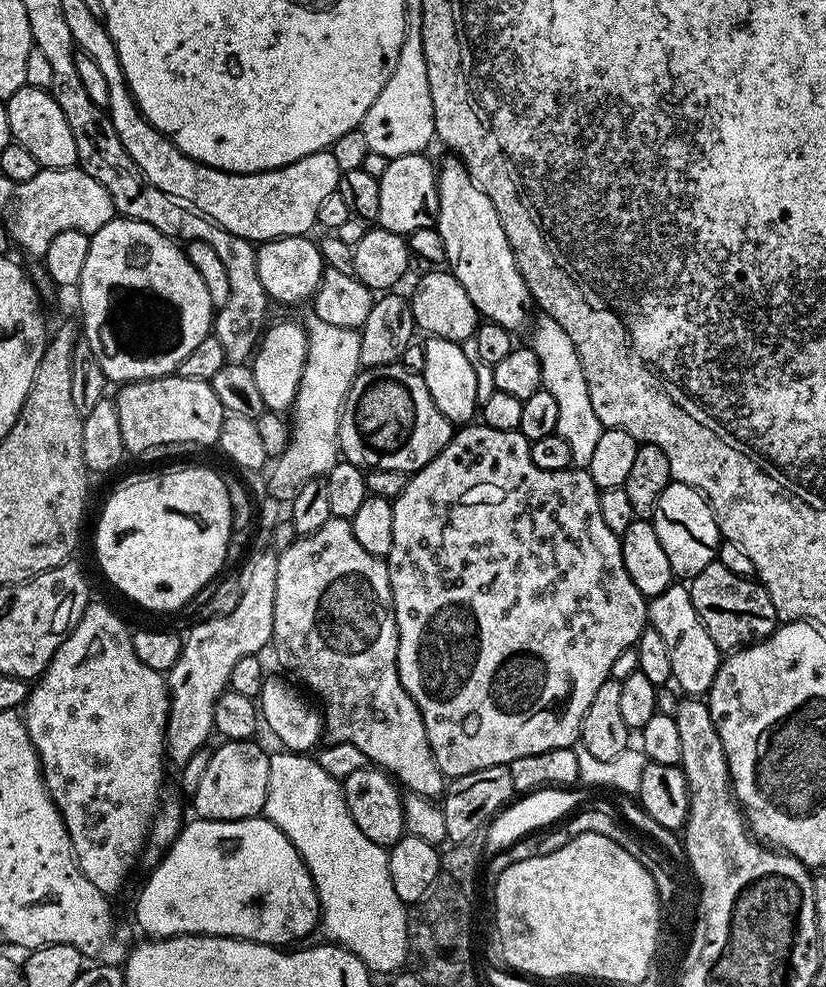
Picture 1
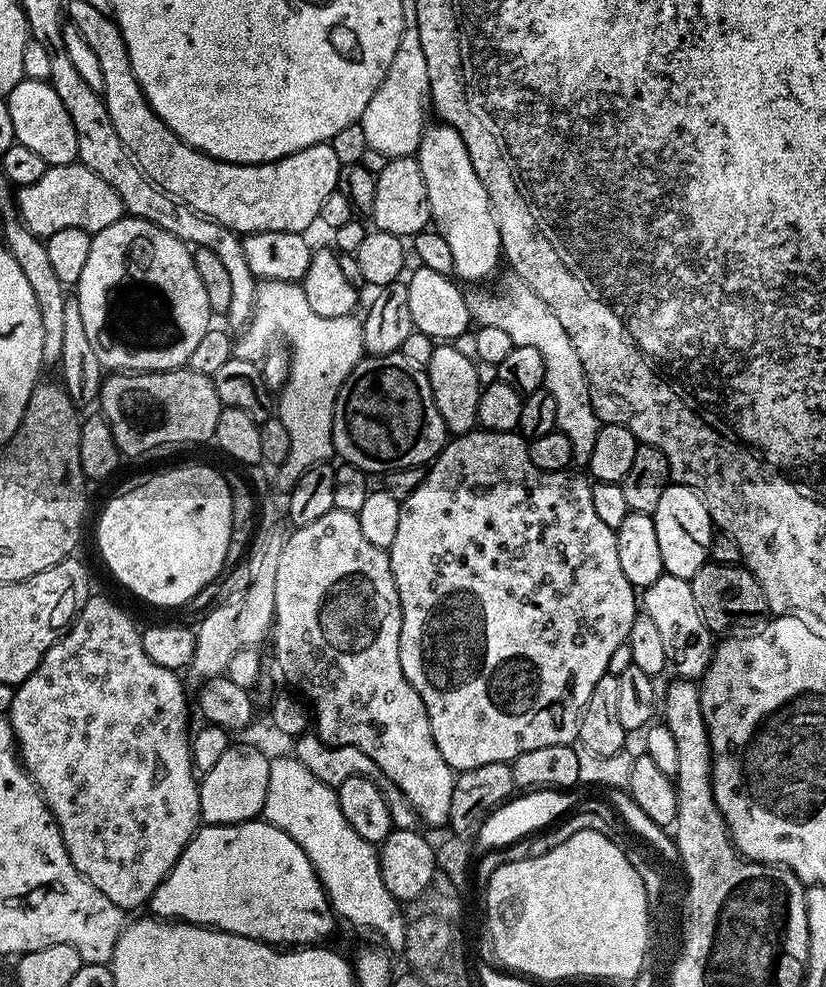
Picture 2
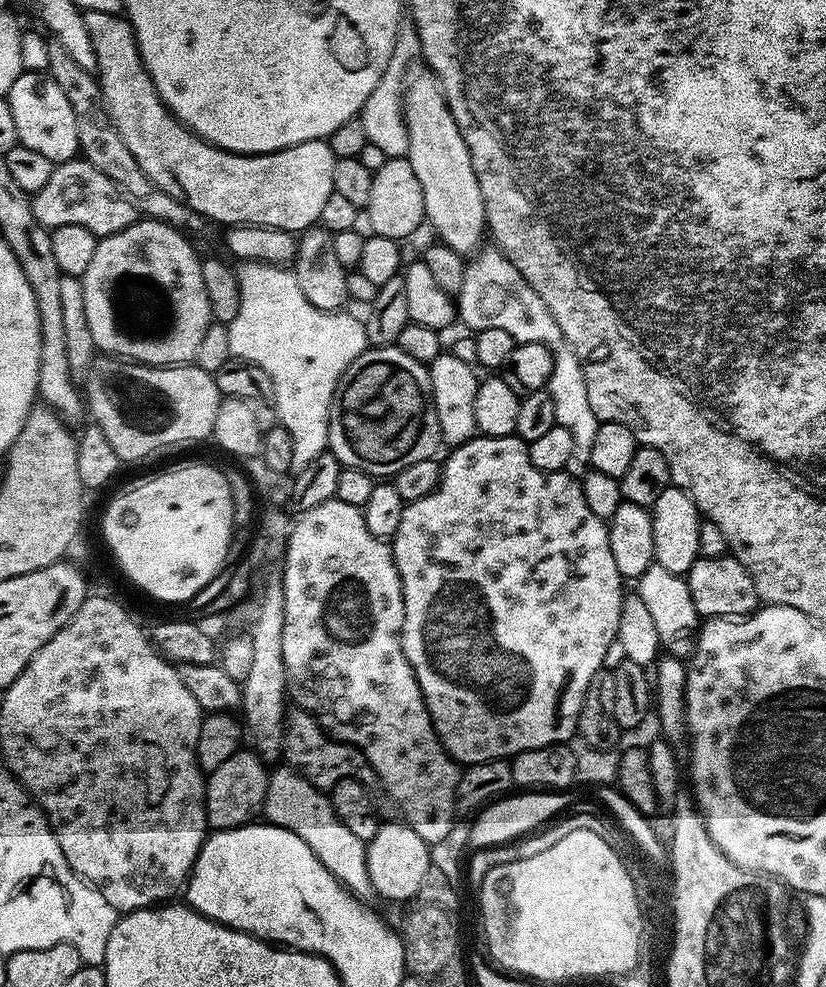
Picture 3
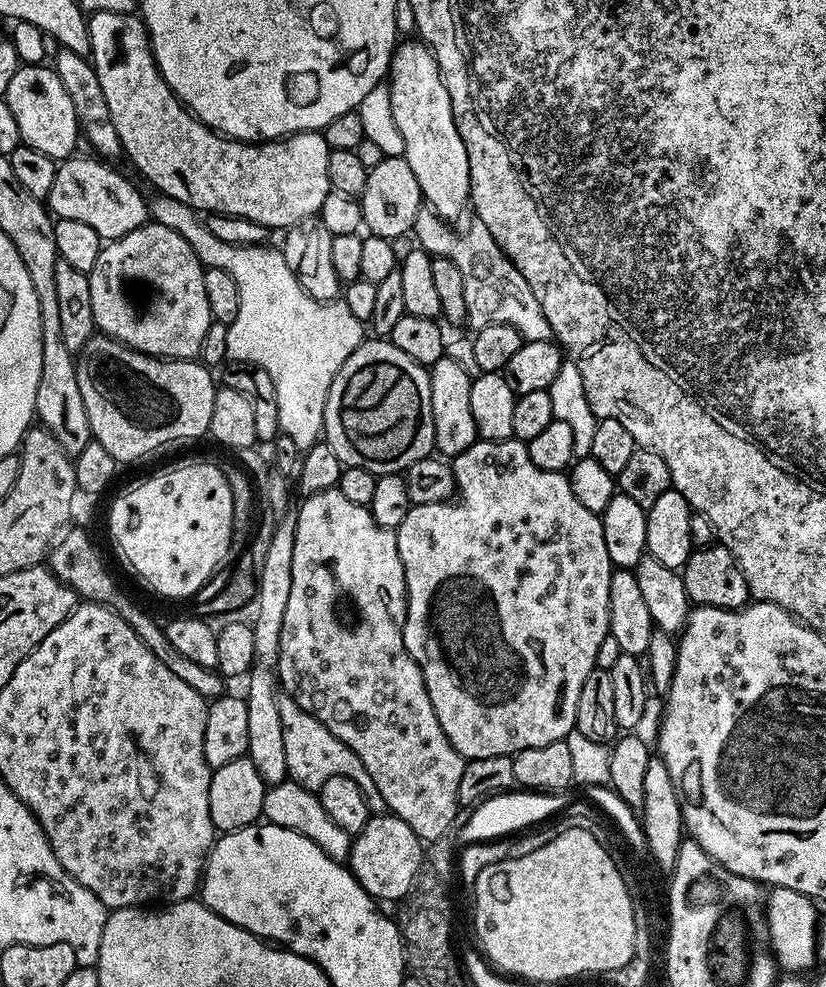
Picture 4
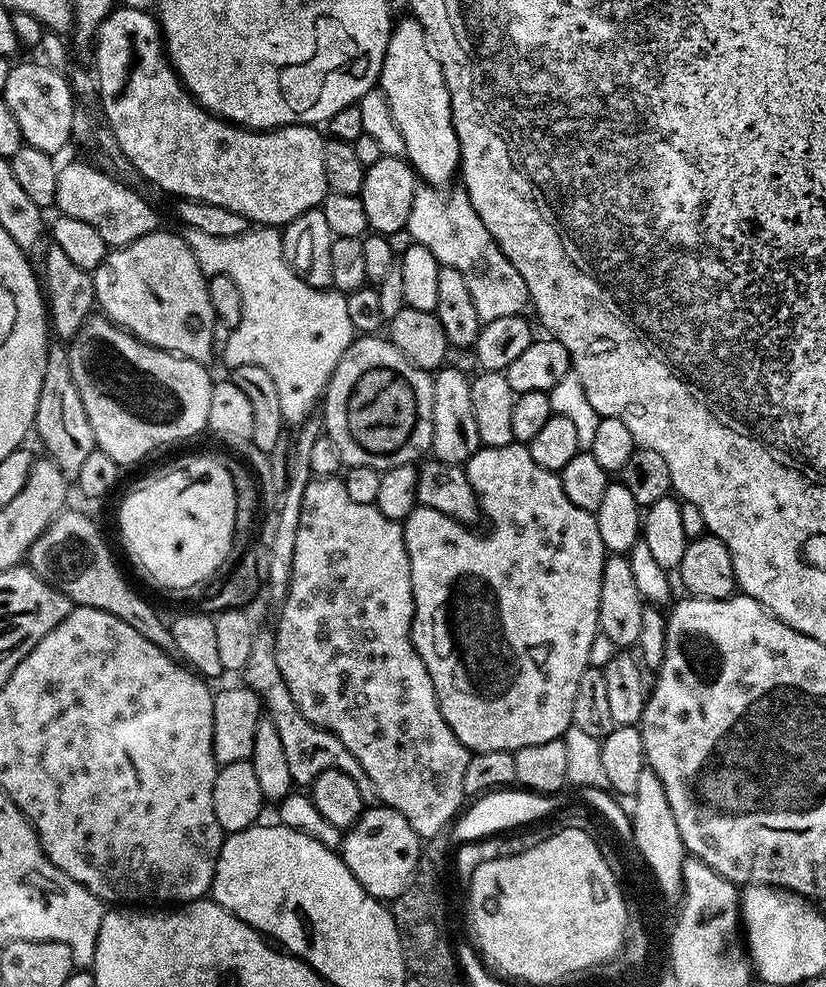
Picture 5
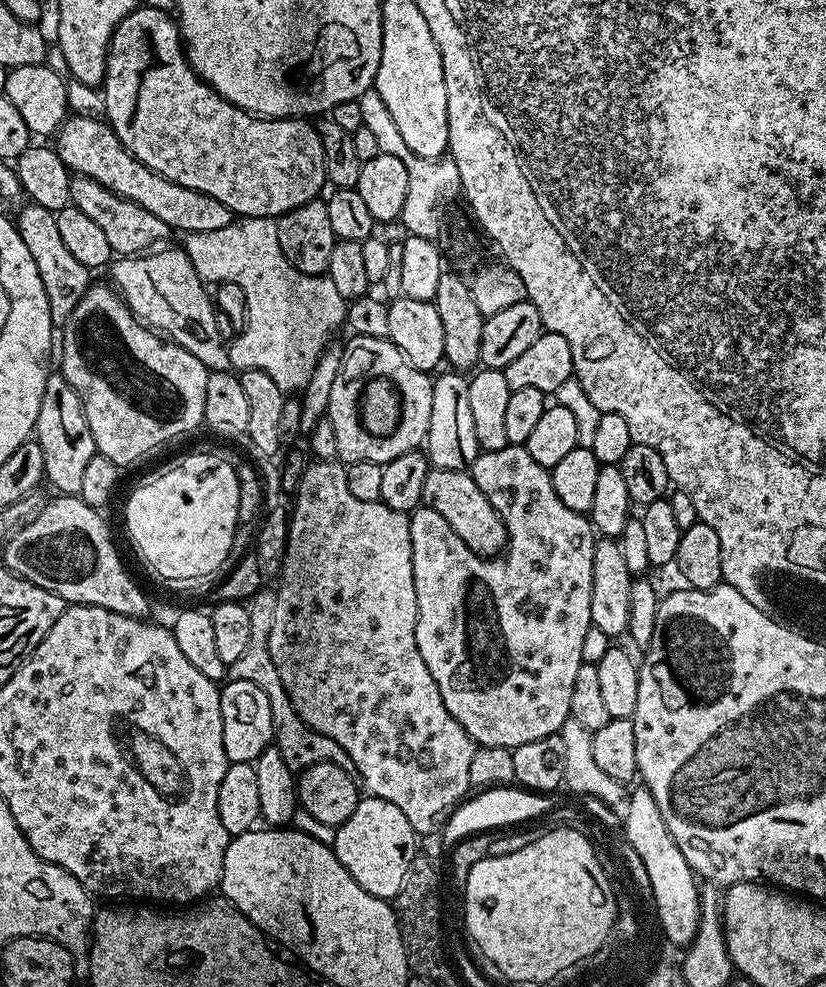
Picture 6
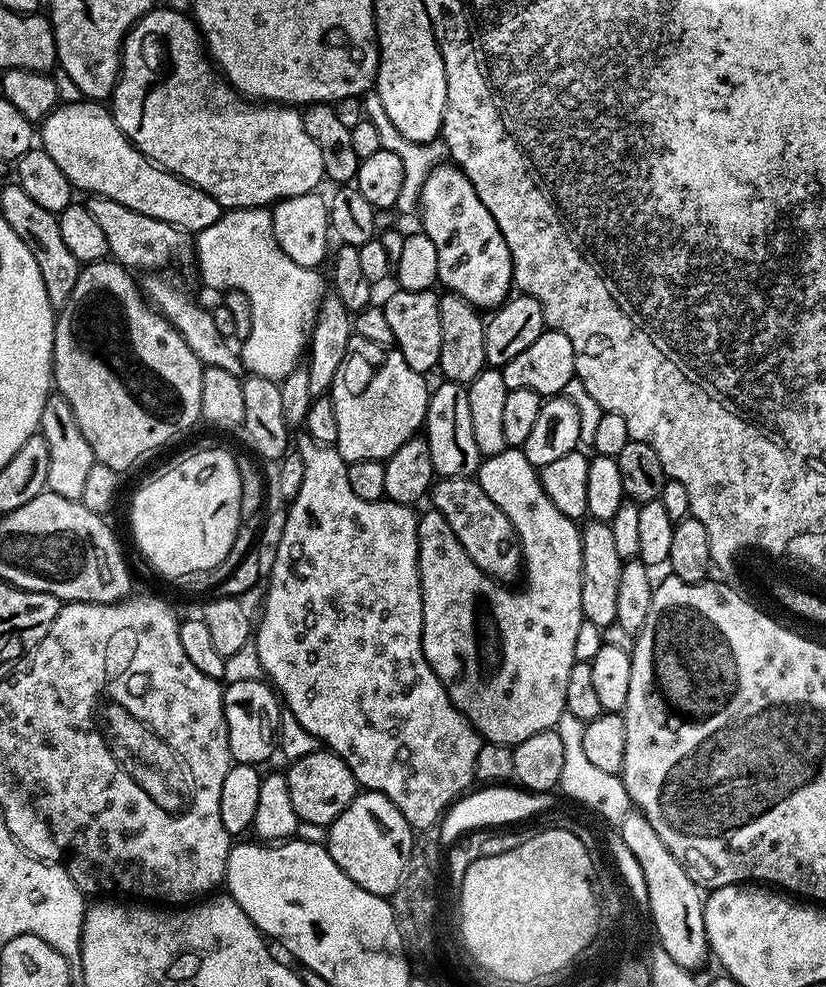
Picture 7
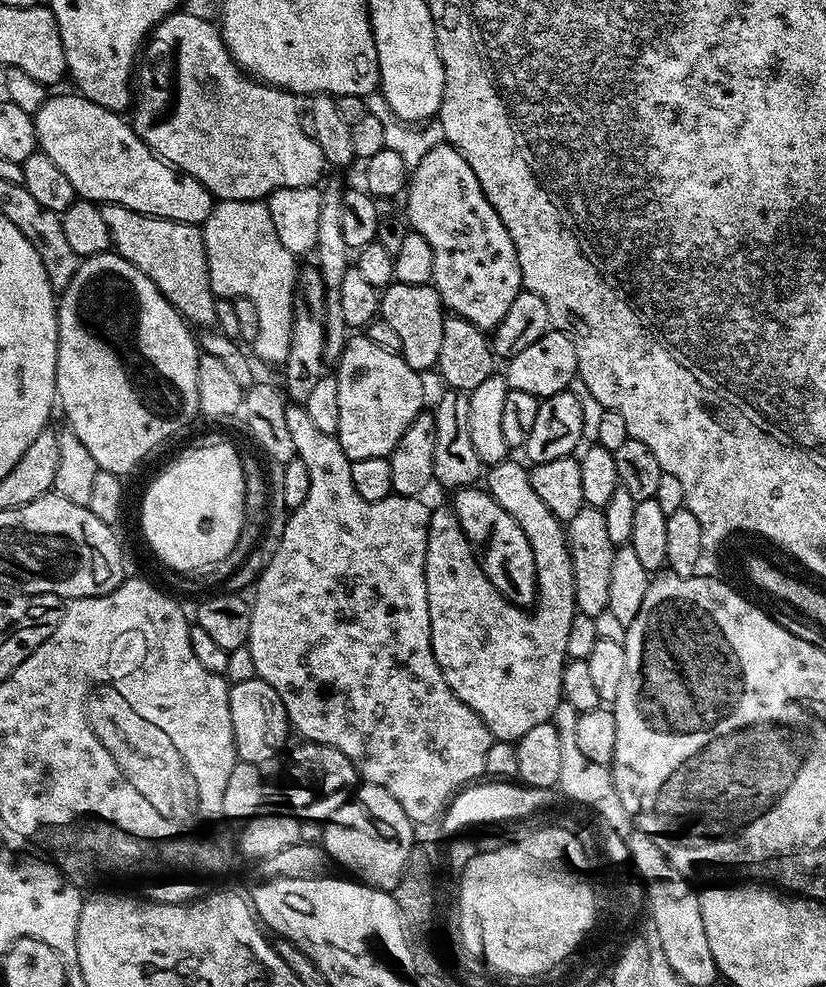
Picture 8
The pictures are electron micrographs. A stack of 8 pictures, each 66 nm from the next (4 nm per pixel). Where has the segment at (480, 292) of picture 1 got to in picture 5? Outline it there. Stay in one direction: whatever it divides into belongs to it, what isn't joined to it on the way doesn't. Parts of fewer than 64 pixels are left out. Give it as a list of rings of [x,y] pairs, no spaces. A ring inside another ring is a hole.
[[[415,18],[407,19],[397,19],[392,25],[378,88],[390,106],[390,114],[402,134],[404,156],[415,168],[417,177],[432,184],[444,184],[457,175],[460,167],[460,147],[452,125],[450,94],[424,27]]]

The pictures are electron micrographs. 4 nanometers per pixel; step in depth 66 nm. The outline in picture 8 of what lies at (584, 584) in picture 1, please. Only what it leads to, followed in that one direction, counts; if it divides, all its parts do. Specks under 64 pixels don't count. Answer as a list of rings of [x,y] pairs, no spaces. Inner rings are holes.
[[[510,458],[502,463],[491,465],[486,474],[486,480],[488,476],[486,490],[494,497],[498,504],[514,518],[518,526],[521,526],[523,534],[525,534],[526,538],[530,541],[531,549],[534,550],[537,598],[531,610],[525,610],[523,607],[517,607],[517,605],[511,604],[511,602],[488,581],[486,574],[480,568],[480,561],[477,553],[474,551],[472,545],[469,544],[467,538],[465,538],[464,531],[461,530],[460,523],[456,521],[456,516],[453,514],[451,507],[444,506],[444,508],[438,509],[437,512],[435,509],[428,517],[428,537],[426,538],[426,598],[430,602],[430,642],[434,650],[434,658],[442,670],[442,674],[446,678],[450,690],[454,690],[454,694],[458,694],[458,698],[462,698],[462,702],[466,702],[466,706],[470,706],[470,710],[474,710],[474,714],[478,714],[478,718],[482,718],[482,722],[486,722],[486,726],[490,730],[493,741],[518,741],[522,738],[522,734],[526,734],[526,730],[532,729],[533,726],[547,724],[555,716],[558,706],[562,702],[562,674],[564,673],[564,665],[566,663],[563,652],[568,646],[570,627],[577,614],[573,560],[572,552],[569,550],[567,529],[554,514],[551,514],[544,501],[542,501],[542,498],[535,493],[534,488],[530,484],[528,473],[529,471],[526,468],[523,469]]]

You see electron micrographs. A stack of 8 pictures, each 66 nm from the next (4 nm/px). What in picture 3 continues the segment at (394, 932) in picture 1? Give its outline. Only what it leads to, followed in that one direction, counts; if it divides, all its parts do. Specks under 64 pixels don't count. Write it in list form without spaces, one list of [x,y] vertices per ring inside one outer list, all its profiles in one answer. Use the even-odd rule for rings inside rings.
[[[287,766],[273,771],[268,777],[262,816],[267,823],[298,834],[298,838],[314,850],[314,858],[318,858],[318,862],[322,862],[322,866],[326,866],[326,870],[353,896],[364,898],[372,892],[370,874],[366,870],[365,840],[357,838],[346,826],[342,826],[331,799],[321,789],[306,782],[306,778]]]

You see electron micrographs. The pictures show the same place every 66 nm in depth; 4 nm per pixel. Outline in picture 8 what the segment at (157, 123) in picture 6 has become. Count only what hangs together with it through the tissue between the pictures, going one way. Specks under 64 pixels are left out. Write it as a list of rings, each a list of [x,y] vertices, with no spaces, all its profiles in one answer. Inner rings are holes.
[[[177,10],[154,25],[142,45],[138,67],[134,72],[134,107],[130,112],[130,123],[132,129],[144,139],[152,152],[162,157],[173,168],[179,168],[181,172],[198,178],[198,182],[202,182],[202,186],[206,186],[206,190],[210,190],[217,201],[264,200],[274,190],[282,190],[286,186],[319,185],[320,175],[326,171],[322,150],[318,150],[318,145],[308,137],[306,130],[302,130],[302,122],[298,122],[296,101],[297,97],[287,88],[276,88],[272,84],[265,84],[249,76],[229,54],[224,39],[220,37],[220,29],[212,20],[203,20],[184,10]]]

